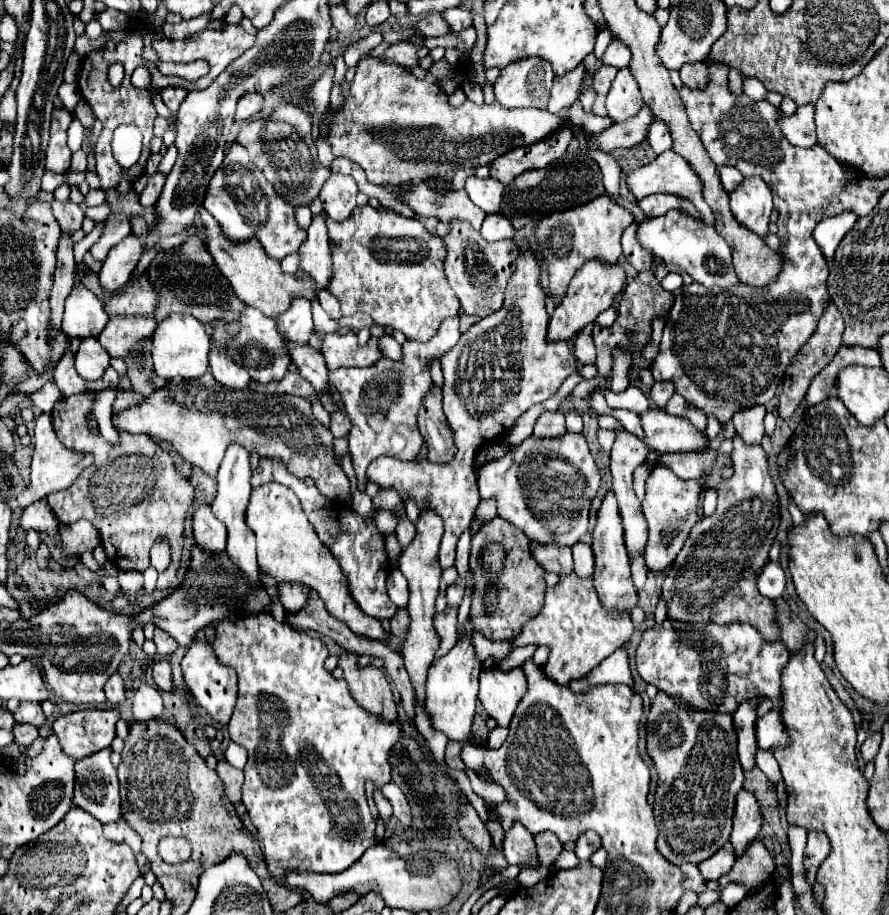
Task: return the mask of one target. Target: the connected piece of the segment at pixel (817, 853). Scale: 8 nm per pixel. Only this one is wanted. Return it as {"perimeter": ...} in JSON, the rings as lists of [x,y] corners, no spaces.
{"perimeter":[[[810,831],[808,833],[808,845],[804,851],[804,869],[810,883],[816,879],[816,871],[820,863],[830,855],[830,839],[824,835],[824,831]]]}

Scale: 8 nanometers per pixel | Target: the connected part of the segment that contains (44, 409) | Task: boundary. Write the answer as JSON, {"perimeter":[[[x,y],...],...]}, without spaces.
{"perimeter":[[[46,383],[40,391],[26,395],[26,399],[34,405],[36,411],[40,413],[51,413],[56,402],[60,400],[60,391],[54,383]]]}

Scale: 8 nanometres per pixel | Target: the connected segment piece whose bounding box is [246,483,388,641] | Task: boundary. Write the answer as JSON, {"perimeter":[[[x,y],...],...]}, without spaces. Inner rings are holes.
{"perimeter":[[[266,483],[252,489],[252,497],[246,509],[246,523],[256,533],[258,565],[264,573],[274,577],[278,583],[302,583],[308,589],[316,589],[328,613],[344,621],[350,631],[354,631],[354,635],[372,641],[388,639],[388,631],[382,627],[382,623],[368,615],[362,615],[360,607],[356,607],[356,601],[348,591],[348,579],[344,579],[336,557],[318,539],[294,491],[280,483]]]}

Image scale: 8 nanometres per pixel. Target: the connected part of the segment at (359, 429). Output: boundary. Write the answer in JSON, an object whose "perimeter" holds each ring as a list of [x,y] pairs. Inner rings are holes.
{"perimeter":[[[452,317],[446,319],[444,325],[440,325],[438,333],[430,341],[420,343],[408,339],[402,345],[402,361],[392,361],[384,357],[368,369],[338,369],[332,373],[330,383],[334,383],[334,387],[340,391],[346,411],[354,425],[348,435],[348,441],[360,491],[366,489],[366,467],[372,459],[380,455],[392,455],[400,461],[412,461],[420,453],[424,441],[416,425],[416,413],[424,395],[428,393],[428,387],[432,385],[428,361],[434,357],[440,359],[446,351],[450,351],[456,345],[458,339],[458,317]]]}

